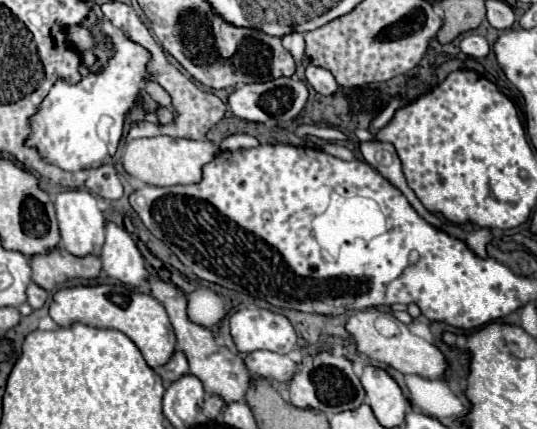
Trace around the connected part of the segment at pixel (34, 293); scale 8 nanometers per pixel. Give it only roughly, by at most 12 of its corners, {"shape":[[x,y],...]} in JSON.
{"shape":[[35,283],[27,287],[27,303],[41,309],[47,301],[47,291]]}

